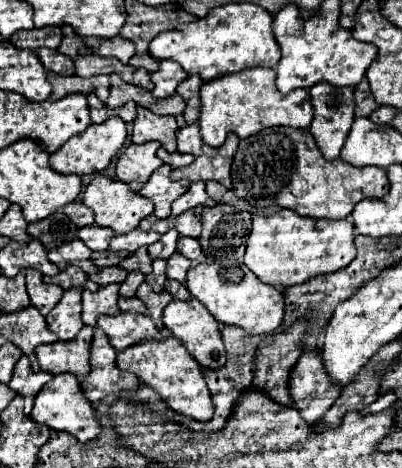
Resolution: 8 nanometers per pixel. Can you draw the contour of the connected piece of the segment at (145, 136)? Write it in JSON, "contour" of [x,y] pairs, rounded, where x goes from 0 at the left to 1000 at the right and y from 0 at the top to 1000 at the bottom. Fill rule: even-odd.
{"contour":[[[343,226],[343,248],[333,256],[328,299],[338,308],[393,299],[418,325],[433,325],[438,321],[438,278],[443,278],[438,252],[393,248],[393,244]]]}

